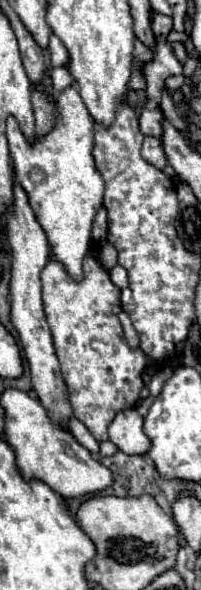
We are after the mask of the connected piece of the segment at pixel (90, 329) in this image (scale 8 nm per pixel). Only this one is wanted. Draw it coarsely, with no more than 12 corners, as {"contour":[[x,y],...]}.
{"contour":[[92,244],[84,278],[50,252],[42,302],[68,402],[98,442],[150,364]]}

